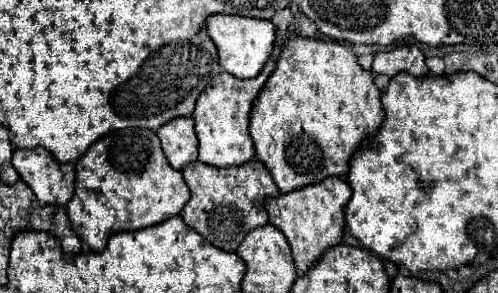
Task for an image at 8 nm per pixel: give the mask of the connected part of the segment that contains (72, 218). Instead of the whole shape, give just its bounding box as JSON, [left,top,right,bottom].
[67,128,191,252]

